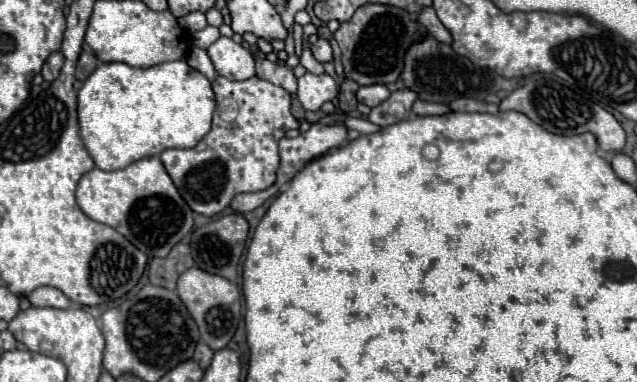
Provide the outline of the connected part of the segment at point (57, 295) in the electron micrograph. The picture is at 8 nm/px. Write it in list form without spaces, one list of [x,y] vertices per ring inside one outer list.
[[[38,287],[28,295],[28,301],[34,307],[56,307],[56,309],[66,309],[70,307],[70,299],[66,295],[62,295],[60,289],[54,287]]]

